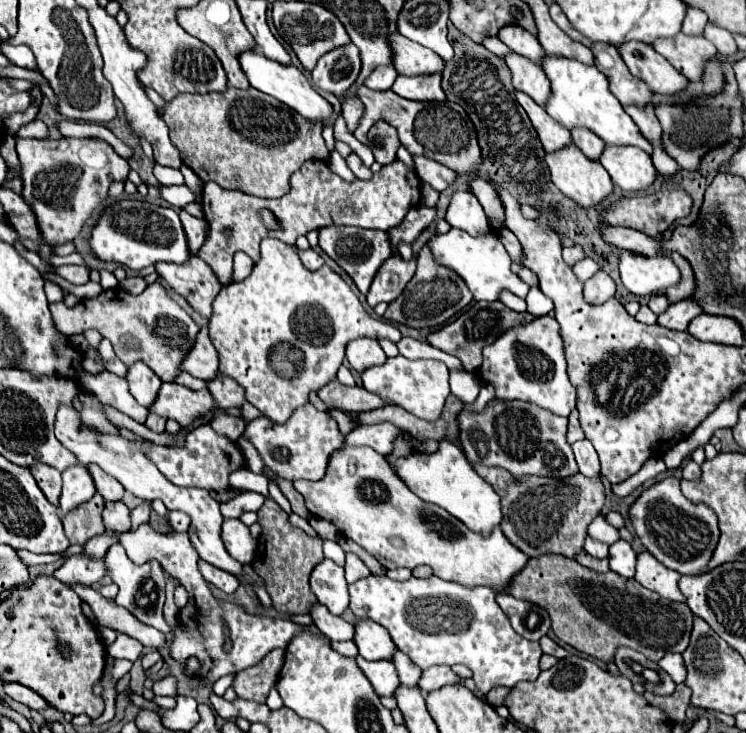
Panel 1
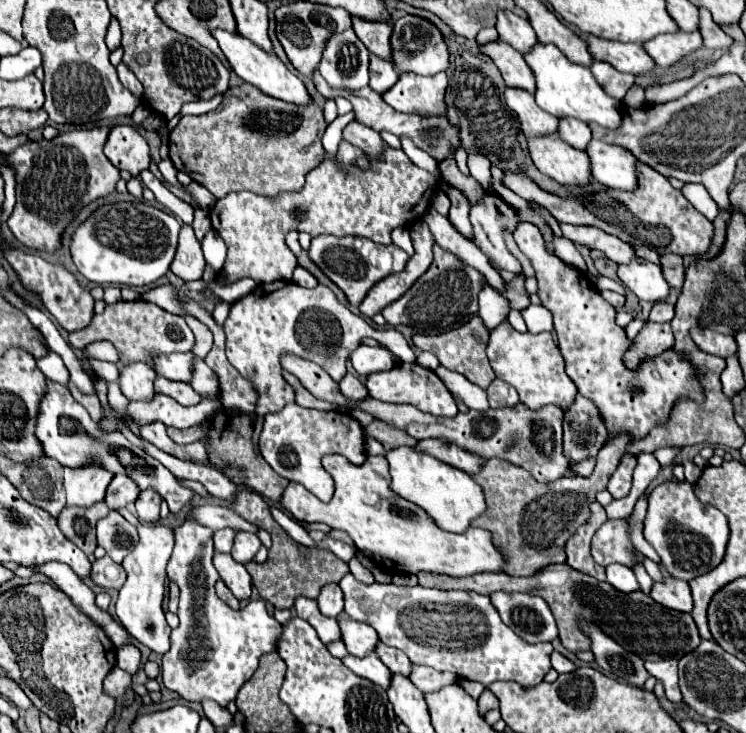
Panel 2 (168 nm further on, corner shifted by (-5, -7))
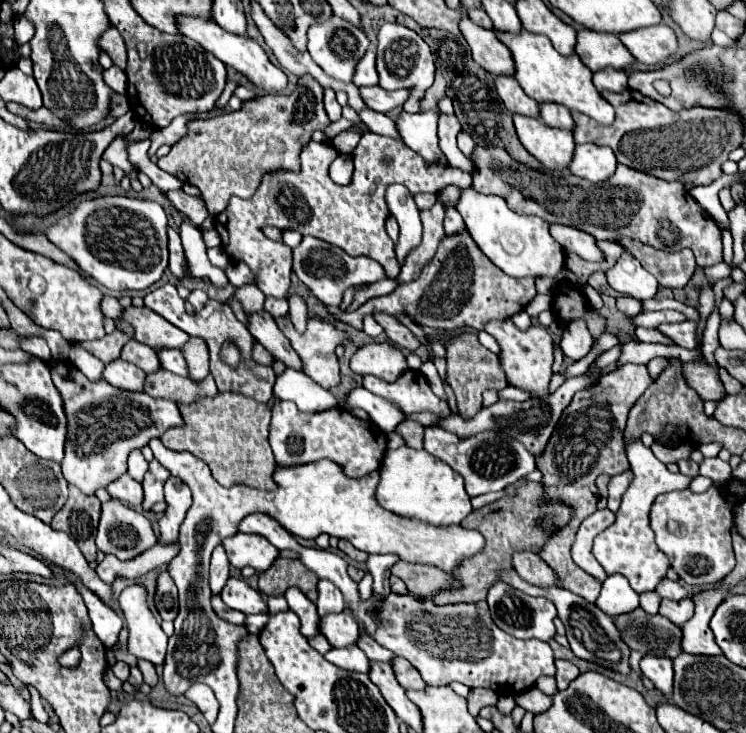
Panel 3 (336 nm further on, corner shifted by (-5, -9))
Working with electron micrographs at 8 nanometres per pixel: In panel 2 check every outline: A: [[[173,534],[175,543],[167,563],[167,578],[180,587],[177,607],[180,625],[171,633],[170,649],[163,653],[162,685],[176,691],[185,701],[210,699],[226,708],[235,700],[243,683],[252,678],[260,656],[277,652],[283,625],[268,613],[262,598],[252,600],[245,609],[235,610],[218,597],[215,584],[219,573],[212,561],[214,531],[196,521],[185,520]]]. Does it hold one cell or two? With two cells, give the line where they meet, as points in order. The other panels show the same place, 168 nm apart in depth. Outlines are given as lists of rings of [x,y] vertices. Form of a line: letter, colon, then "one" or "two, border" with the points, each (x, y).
A: one

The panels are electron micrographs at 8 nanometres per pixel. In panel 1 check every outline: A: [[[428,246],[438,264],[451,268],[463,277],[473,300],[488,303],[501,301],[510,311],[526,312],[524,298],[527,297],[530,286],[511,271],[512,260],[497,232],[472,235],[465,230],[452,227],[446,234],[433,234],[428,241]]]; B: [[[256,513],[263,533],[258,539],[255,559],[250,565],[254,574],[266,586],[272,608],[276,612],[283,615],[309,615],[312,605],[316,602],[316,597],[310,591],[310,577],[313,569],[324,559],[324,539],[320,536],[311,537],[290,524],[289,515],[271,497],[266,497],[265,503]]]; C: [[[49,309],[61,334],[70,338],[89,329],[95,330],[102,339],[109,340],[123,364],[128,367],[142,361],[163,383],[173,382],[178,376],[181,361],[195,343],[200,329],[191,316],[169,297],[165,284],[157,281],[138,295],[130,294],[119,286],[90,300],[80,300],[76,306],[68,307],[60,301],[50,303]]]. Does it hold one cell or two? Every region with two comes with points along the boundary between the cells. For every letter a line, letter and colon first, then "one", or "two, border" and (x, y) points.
A: two, border (523, 299), (508, 290), (504, 290), (499, 295), (500, 300)
B: one
C: one

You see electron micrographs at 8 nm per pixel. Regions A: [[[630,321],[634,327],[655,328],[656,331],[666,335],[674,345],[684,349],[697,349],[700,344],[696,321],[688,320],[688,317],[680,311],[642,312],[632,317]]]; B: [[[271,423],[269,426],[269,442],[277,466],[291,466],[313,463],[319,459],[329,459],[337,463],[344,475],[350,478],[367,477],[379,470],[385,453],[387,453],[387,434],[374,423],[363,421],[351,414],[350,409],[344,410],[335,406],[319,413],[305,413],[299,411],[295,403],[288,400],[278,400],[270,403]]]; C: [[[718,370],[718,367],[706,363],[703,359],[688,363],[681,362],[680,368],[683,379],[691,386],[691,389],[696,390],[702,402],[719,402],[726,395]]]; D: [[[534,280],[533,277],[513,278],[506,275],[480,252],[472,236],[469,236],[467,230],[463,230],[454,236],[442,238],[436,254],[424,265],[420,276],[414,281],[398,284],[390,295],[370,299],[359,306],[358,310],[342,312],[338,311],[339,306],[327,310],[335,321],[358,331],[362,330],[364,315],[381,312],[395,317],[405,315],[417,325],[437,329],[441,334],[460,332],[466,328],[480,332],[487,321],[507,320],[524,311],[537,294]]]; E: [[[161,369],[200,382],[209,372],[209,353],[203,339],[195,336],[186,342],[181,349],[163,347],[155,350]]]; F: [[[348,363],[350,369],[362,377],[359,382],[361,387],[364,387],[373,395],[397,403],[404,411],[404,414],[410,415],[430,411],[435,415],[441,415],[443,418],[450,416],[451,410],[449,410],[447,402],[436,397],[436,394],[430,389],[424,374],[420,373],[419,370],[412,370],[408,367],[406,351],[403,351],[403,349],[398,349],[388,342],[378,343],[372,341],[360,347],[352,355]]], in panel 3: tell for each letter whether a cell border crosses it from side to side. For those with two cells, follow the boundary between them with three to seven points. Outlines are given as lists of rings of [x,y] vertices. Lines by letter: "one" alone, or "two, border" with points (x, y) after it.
A: two, border (687, 320), (663, 323), (655, 328)
B: one
C: one
D: one
E: two, border (181, 349), (180, 352), (186, 361), (187, 377)
F: two, border (408, 367), (393, 381), (385, 380), (373, 374), (363, 374), (361, 376)

